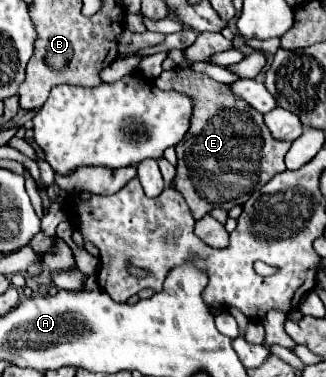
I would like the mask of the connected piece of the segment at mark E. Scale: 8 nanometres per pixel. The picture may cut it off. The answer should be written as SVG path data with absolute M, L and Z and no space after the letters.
M175 68L161 72L155 86L159 86L159 90L187 94L191 102L195 102L191 126L183 142L175 146L177 174L173 178L173 188L183 194L195 220L203 218L213 208L231 210L233 206L245 204L255 190L267 184L275 174L287 170L283 156L291 144L275 140L263 122L263 114L243 100L239 102L225 84L189 68Z

